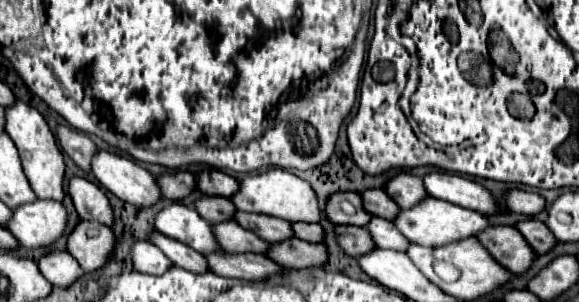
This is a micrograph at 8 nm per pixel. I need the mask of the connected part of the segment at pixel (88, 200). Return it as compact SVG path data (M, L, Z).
M72 176L68 182L68 194L70 194L80 218L96 220L106 226L112 224L112 220L114 220L112 208L98 184L90 182L88 178Z

